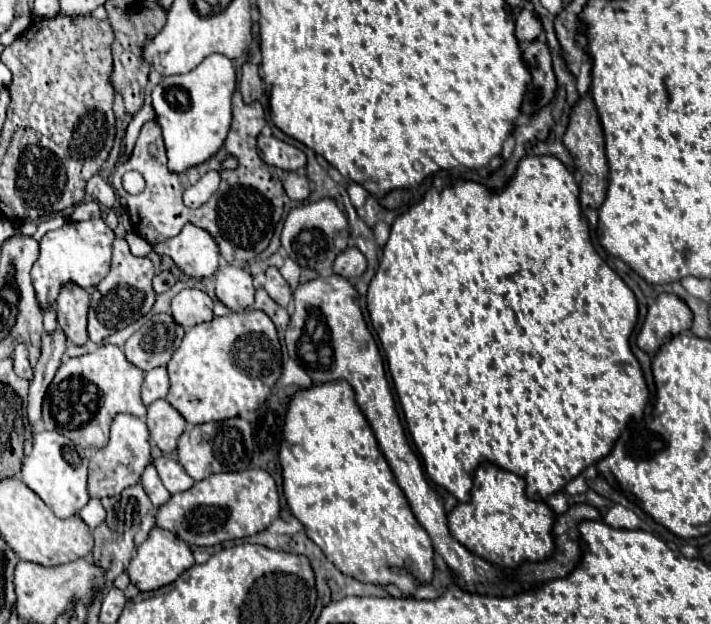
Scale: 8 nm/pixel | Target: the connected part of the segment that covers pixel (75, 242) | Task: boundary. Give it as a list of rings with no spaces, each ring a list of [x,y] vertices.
[[[90,219],[80,223],[66,223],[56,231],[48,231],[40,239],[40,257],[32,267],[32,283],[36,289],[38,303],[46,309],[56,303],[58,291],[64,283],[74,281],[84,289],[96,287],[110,271],[114,231],[104,223],[104,219]]]

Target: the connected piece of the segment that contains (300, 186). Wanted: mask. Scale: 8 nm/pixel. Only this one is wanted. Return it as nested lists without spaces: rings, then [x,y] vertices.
[[[288,173],[284,179],[284,191],[290,199],[294,201],[304,201],[310,195],[310,187],[308,187],[308,177],[304,173]]]

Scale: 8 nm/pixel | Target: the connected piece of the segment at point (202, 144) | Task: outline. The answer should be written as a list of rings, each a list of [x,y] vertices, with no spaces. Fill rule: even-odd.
[[[208,55],[196,69],[184,75],[162,77],[152,89],[152,105],[162,125],[168,151],[168,167],[180,173],[192,165],[210,159],[224,143],[230,129],[230,99],[236,89],[236,69],[226,55]]]

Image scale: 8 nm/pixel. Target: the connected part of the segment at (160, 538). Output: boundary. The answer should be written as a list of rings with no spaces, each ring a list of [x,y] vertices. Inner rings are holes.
[[[152,527],[148,539],[136,547],[136,555],[132,557],[126,571],[130,575],[130,583],[136,585],[140,591],[154,591],[164,585],[170,585],[192,565],[194,565],[192,551],[178,535],[172,535],[170,531],[164,531],[160,527]]]

